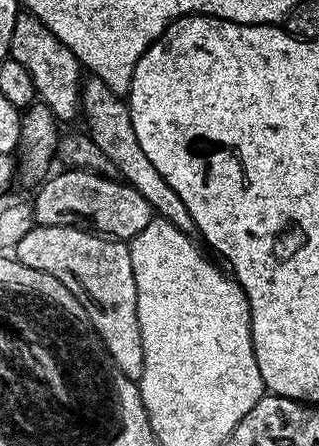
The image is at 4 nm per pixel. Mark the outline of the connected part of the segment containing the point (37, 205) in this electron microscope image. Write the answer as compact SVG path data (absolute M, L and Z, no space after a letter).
M60 168L52 172L47 180L34 190L35 201L30 202L31 215L35 225L45 227L77 227L78 229L90 229L104 237L114 237L116 241L130 243L134 237L141 235L145 227L153 220L153 214L144 197L142 197L132 185L128 185L122 179L114 176L104 176L99 172L89 169Z

